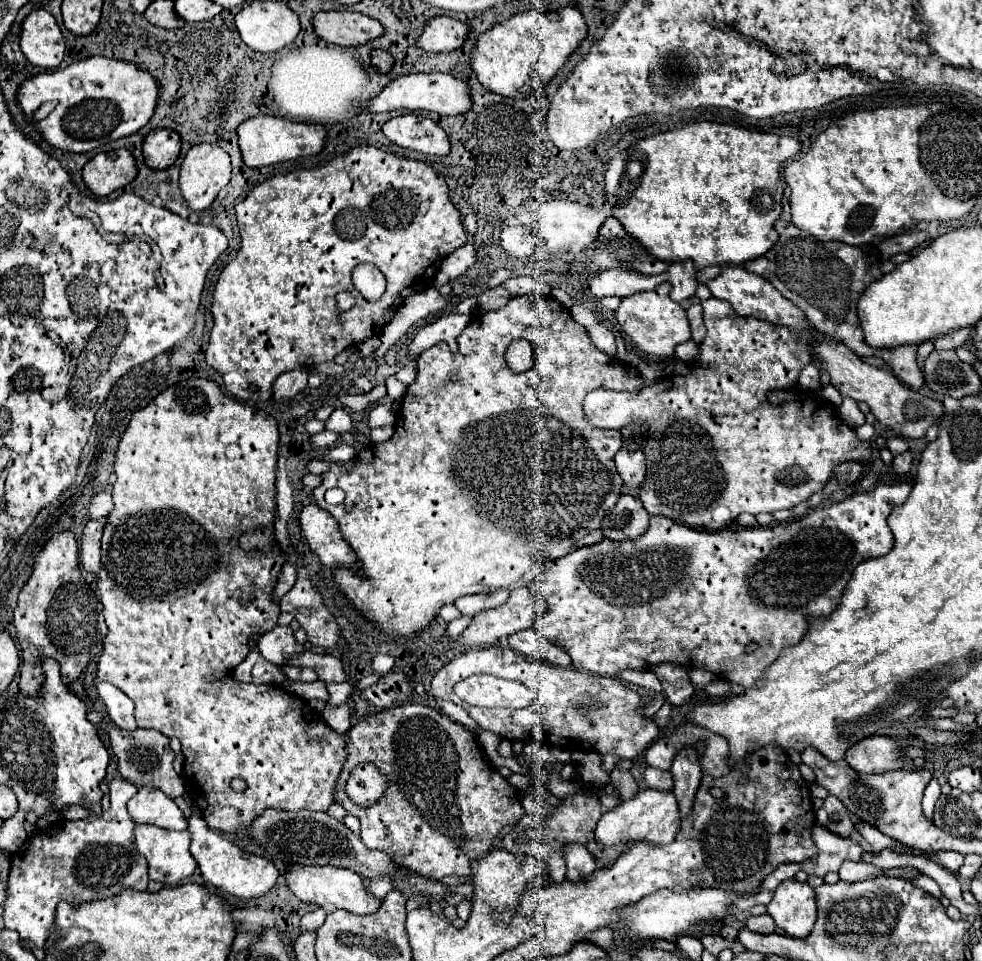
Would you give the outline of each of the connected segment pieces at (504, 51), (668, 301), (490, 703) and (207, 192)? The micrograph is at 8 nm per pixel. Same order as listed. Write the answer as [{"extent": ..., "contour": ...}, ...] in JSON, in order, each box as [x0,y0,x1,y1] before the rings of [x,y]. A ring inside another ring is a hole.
[{"extent":[472,8,588,98],"contour":[[[560,8],[554,16],[528,10],[512,16],[508,22],[484,32],[474,48],[472,70],[478,80],[492,92],[510,98],[526,98],[532,92],[548,86],[548,82],[564,68],[572,52],[578,50],[588,34],[588,26],[580,10]]]},{"extent":[616,284,690,358],"contour":[[[660,284],[650,292],[638,292],[622,300],[620,308],[616,310],[616,318],[622,330],[634,340],[634,344],[652,356],[670,358],[674,356],[674,348],[690,340],[690,324],[686,318],[686,310],[670,298],[670,284]]]},{"extent":[454,674,530,708],"contour":[[[476,674],[464,678],[464,682],[458,682],[454,686],[454,694],[470,704],[470,706],[482,706],[482,708],[522,708],[530,702],[526,686],[522,682],[496,678],[490,674]]]},{"extent":[180,144,230,210],"contour":[[[198,144],[180,166],[180,190],[192,210],[206,210],[230,182],[230,156],[220,146]]]}]

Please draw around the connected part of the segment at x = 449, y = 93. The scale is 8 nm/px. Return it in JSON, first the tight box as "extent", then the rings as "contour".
{"extent":[368,74,472,116],"contour":[[[408,74],[408,76],[398,76],[392,80],[374,100],[368,104],[368,112],[388,112],[388,110],[428,110],[436,112],[440,116],[458,116],[466,114],[472,108],[472,96],[470,96],[470,86],[454,78],[450,74]]]}

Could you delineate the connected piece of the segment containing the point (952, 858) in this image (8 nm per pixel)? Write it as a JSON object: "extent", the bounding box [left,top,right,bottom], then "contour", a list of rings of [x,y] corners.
{"extent":[934,852,964,872],"contour":[[[940,852],[940,854],[934,854],[934,860],[950,872],[958,872],[964,862],[964,856],[958,852]]]}

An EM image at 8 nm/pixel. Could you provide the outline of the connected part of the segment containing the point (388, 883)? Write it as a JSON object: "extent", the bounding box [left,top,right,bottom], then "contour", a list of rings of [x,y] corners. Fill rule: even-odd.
{"extent":[368,876,394,900],"contour":[[[390,876],[378,878],[378,880],[370,880],[368,888],[370,888],[370,894],[372,894],[372,896],[376,896],[378,900],[382,900],[382,898],[394,888],[394,880],[392,880]]]}

